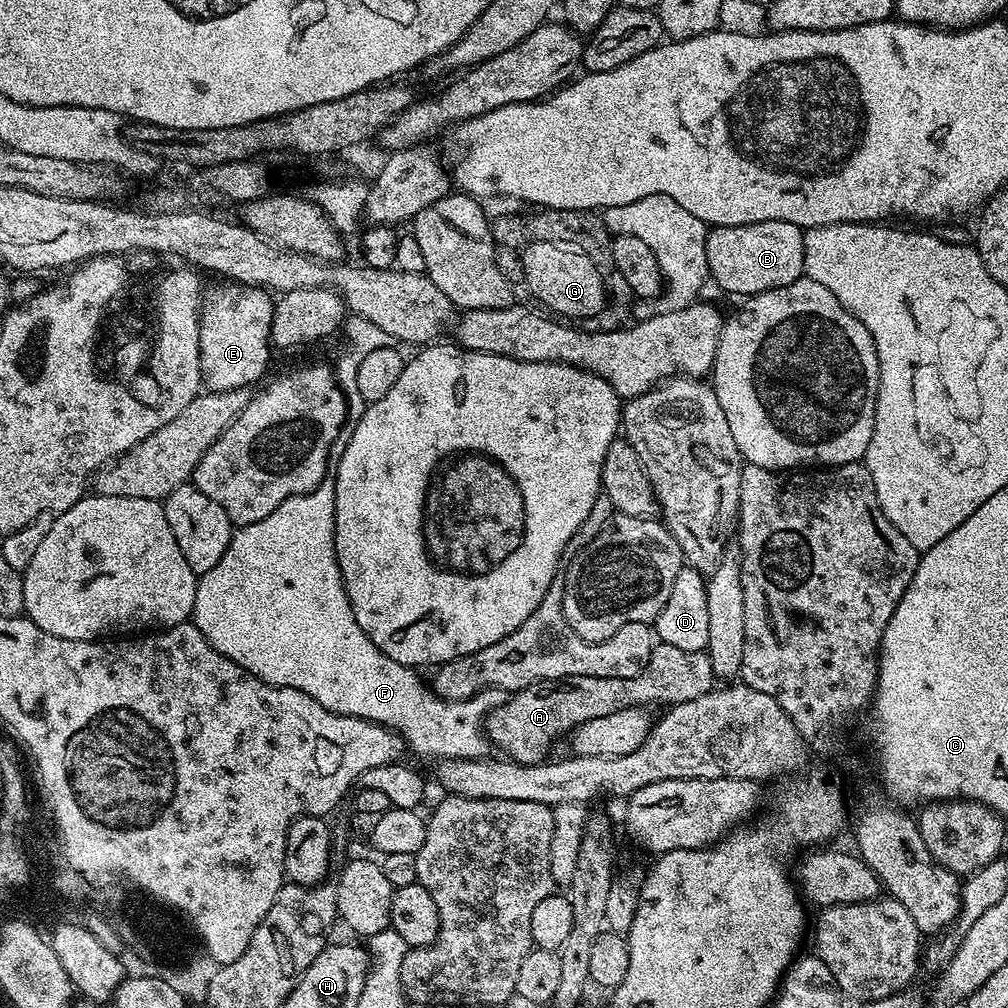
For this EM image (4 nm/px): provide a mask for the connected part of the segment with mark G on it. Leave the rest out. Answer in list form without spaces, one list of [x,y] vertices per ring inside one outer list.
[[[534,242],[523,249],[522,255],[520,268],[524,271],[524,284],[538,303],[549,308],[549,313],[560,318],[573,316],[576,320],[587,321],[599,316],[606,307],[604,278],[582,250],[558,242]]]

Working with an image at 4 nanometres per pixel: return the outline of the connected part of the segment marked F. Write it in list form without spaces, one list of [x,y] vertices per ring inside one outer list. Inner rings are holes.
[[[332,478],[324,479],[313,492],[286,498],[286,502],[282,502],[282,506],[278,506],[278,510],[274,510],[274,514],[262,518],[262,522],[237,527],[233,531],[230,546],[226,550],[226,554],[222,554],[218,566],[214,566],[214,570],[203,573],[197,579],[196,597],[194,598],[190,620],[198,630],[202,630],[206,642],[210,642],[210,646],[214,646],[214,650],[218,650],[218,654],[238,662],[238,666],[242,666],[262,682],[273,684],[279,688],[302,690],[313,696],[318,702],[322,702],[322,706],[326,706],[326,710],[330,710],[334,714],[362,718],[386,726],[394,732],[399,732],[411,751],[413,748],[418,755],[425,756],[426,759],[432,760],[431,762],[479,760],[487,757],[490,741],[484,730],[484,722],[492,713],[492,709],[502,706],[509,698],[509,693],[503,692],[500,688],[483,688],[477,696],[471,696],[468,700],[444,700],[441,696],[437,696],[425,681],[424,684],[420,681],[421,673],[417,669],[407,668],[402,666],[400,662],[394,662],[394,658],[382,654],[382,650],[378,650],[378,646],[374,646],[374,642],[370,642],[370,638],[366,638],[362,626],[358,626],[358,622],[354,618],[350,598],[344,589],[342,570],[336,561],[336,482]]]

